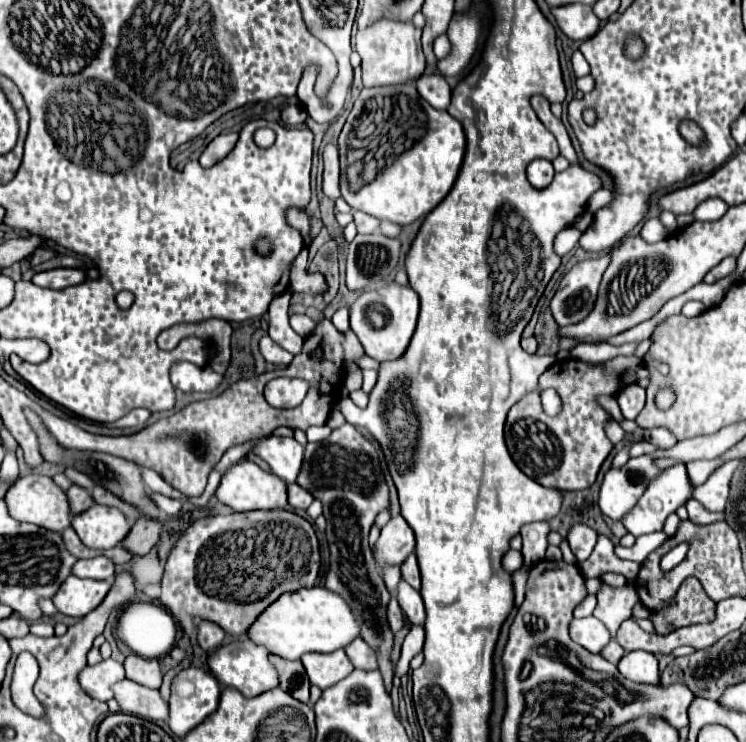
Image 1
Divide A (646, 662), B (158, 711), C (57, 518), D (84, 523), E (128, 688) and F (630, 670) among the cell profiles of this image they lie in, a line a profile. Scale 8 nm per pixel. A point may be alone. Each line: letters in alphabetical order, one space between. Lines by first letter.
A F
B E
C
D

